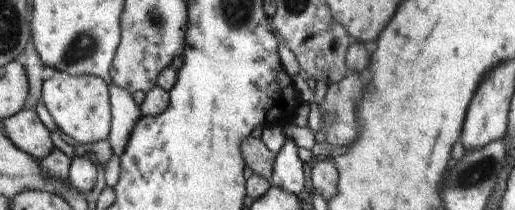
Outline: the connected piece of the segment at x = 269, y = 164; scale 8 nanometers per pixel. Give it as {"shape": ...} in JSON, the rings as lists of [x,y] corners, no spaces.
{"shape":[[[249,135],[241,142],[241,152],[244,164],[253,170],[254,174],[269,180],[273,176],[276,154],[267,149],[260,138]]]}

